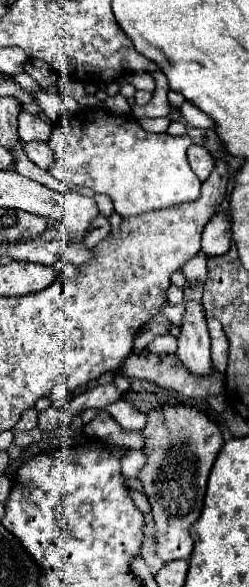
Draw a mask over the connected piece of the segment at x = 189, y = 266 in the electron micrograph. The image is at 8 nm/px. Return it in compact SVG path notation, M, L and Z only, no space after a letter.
M198 252L192 260L188 260L180 272L184 274L186 278L186 286L196 286L196 284L202 284L206 280L206 254L204 252Z

